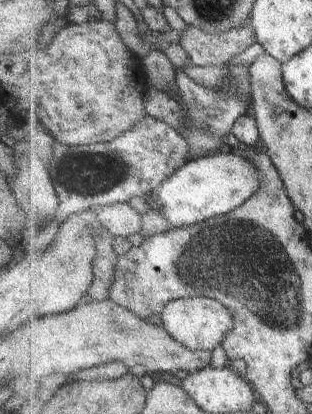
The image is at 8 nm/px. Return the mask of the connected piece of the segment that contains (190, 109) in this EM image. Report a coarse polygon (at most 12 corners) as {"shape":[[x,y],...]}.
{"shape":[[251,64],[221,88],[175,73],[189,159],[226,150],[253,114]]}

